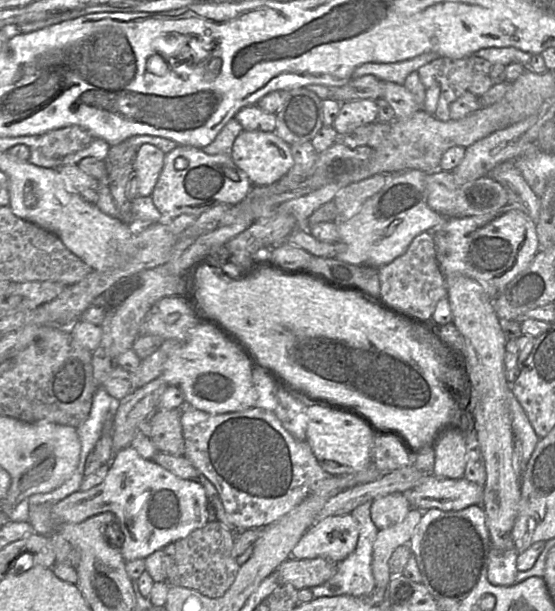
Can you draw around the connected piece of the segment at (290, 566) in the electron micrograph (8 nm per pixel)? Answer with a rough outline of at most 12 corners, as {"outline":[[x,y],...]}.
{"outline":[[286,559],[274,572],[298,590],[327,582],[338,563]]}

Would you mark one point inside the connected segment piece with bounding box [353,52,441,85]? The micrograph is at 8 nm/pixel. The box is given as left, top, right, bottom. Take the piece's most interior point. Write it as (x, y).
(396, 72)

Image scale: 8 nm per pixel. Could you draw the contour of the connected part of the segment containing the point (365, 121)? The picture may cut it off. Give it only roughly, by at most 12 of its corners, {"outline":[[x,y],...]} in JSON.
{"outline":[[373,99],[343,102],[333,127],[338,134],[377,120]]}

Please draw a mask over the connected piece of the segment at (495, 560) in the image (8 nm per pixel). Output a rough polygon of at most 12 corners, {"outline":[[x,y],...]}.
{"outline":[[490,547],[488,580],[515,584],[518,552]]}

